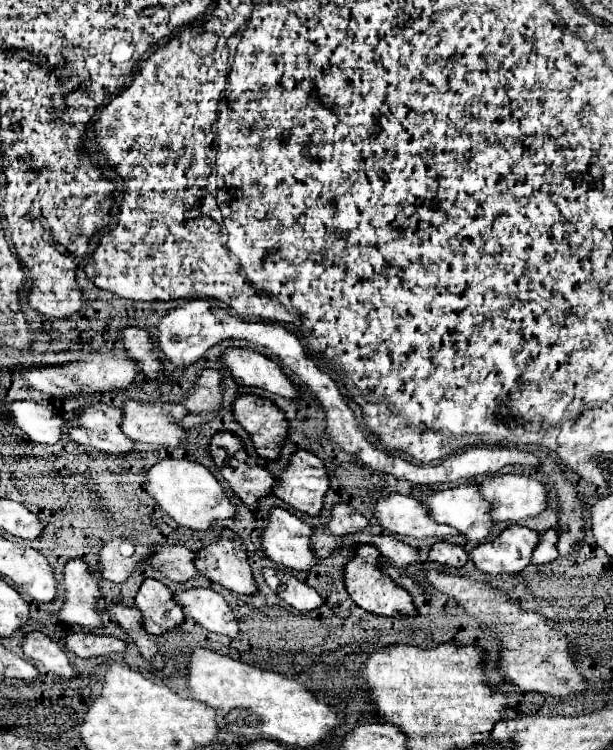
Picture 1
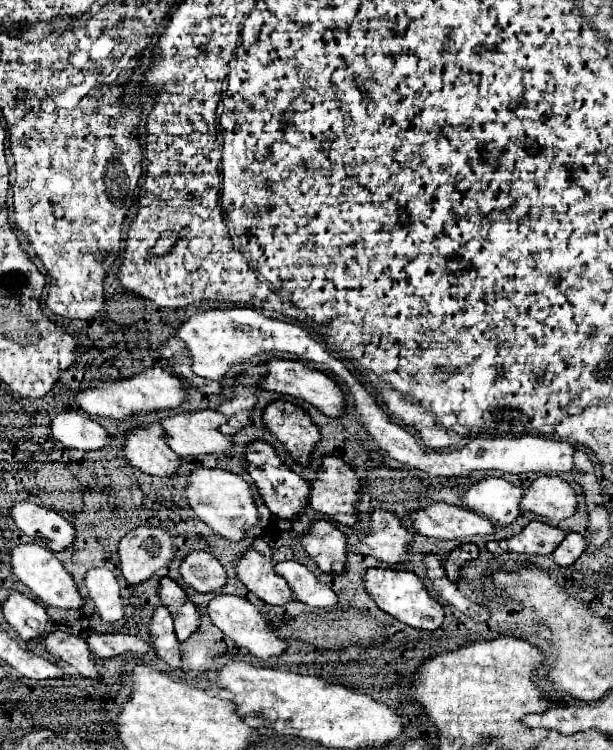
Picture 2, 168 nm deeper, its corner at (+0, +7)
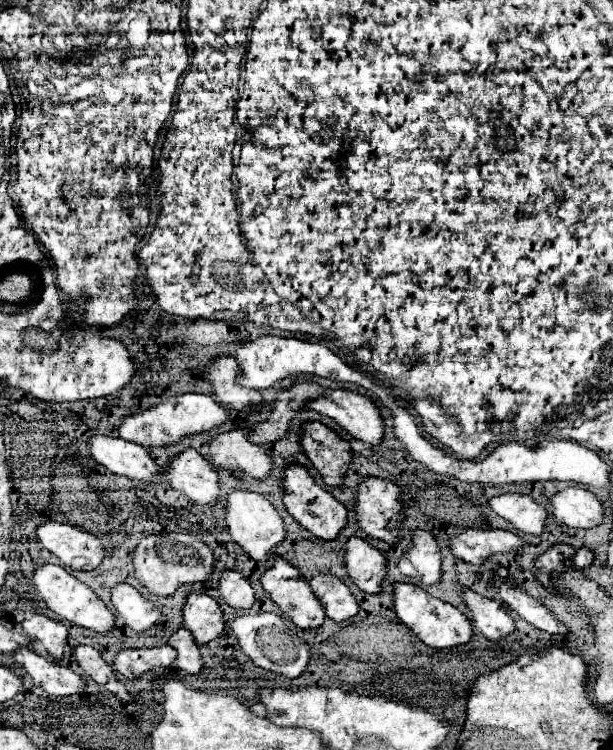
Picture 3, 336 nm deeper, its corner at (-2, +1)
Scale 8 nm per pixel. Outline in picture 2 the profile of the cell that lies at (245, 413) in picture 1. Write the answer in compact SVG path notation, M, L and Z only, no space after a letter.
M277 400L265 408L263 420L271 434L275 434L295 462L307 466L317 442L323 438L309 414L285 400Z

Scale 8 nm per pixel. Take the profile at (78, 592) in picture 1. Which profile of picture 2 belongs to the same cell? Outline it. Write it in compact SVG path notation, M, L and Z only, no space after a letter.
M93 568L87 572L89 598L97 604L97 612L105 622L115 622L125 616L117 576L107 568Z

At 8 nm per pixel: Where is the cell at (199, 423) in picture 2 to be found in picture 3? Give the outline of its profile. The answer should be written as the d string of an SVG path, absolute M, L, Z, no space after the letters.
M235 428L229 432L221 432L207 442L209 462L215 468L241 470L253 478L267 476L271 468L271 460L261 450L261 446L247 440L247 430Z

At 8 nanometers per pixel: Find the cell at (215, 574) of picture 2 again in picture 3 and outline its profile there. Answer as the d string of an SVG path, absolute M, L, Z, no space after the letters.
M223 570L217 582L217 590L221 600L237 610L247 610L255 602L253 588L237 570Z

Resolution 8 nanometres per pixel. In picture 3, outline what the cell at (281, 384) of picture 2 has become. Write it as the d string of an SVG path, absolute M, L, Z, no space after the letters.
M325 390L321 398L313 398L305 406L333 418L343 430L361 442L373 446L381 442L383 420L369 396L351 390Z

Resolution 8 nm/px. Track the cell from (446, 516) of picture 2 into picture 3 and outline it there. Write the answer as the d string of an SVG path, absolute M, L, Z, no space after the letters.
M467 528L461 534L449 538L451 552L471 564L481 564L487 556L495 552L511 552L519 546L523 546L523 540L507 530Z

